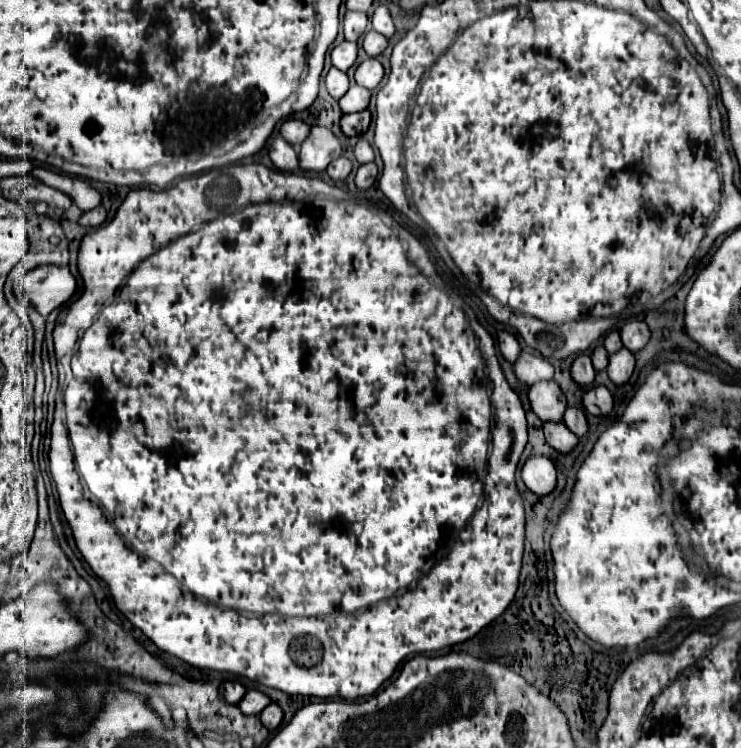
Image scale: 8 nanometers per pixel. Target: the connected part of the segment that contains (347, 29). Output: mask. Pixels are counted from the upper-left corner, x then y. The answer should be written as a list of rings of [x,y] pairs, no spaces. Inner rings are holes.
[[[347,11],[343,17],[343,33],[347,41],[357,41],[367,29],[367,15],[357,11]]]

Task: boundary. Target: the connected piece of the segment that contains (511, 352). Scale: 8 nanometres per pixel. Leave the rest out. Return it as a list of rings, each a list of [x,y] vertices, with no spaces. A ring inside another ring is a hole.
[[[499,331],[497,339],[499,339],[499,351],[503,353],[503,357],[505,357],[509,363],[515,363],[515,359],[519,357],[519,351],[521,351],[519,341],[515,339],[515,335],[509,333],[509,331]]]

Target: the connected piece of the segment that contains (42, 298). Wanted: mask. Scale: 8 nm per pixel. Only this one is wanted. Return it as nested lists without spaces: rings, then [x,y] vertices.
[[[39,265],[23,277],[21,287],[35,309],[47,317],[53,309],[71,299],[77,289],[77,281],[67,265]]]

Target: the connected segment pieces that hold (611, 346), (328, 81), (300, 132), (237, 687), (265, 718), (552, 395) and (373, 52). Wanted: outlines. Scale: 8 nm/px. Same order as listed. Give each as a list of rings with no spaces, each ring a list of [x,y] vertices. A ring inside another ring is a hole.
[[[611,329],[611,331],[605,335],[605,341],[603,341],[603,345],[605,345],[605,349],[607,349],[609,353],[615,353],[615,351],[619,351],[619,349],[623,347],[623,343],[621,343],[621,337],[619,337],[619,331],[617,331],[617,329]]]
[[[331,67],[329,73],[327,73],[327,77],[325,77],[325,87],[327,87],[327,91],[329,91],[329,95],[333,99],[341,99],[347,93],[347,89],[349,89],[347,73]]]
[[[287,119],[281,129],[279,129],[281,137],[287,139],[291,145],[299,145],[303,143],[303,139],[309,135],[309,125],[303,123],[301,119]]]
[[[225,681],[221,685],[221,695],[223,695],[223,699],[227,703],[237,705],[243,699],[243,695],[245,695],[245,687],[241,683],[237,683],[237,681]]]
[[[271,703],[271,705],[267,705],[267,707],[261,711],[259,719],[261,719],[261,723],[263,723],[269,731],[273,731],[273,729],[279,727],[279,723],[281,723],[281,719],[283,719],[283,711],[281,711],[279,705]]]
[[[555,379],[533,383],[529,387],[529,403],[541,421],[561,421],[567,409],[565,393]]]
[[[367,31],[367,35],[363,37],[363,49],[369,57],[377,57],[383,53],[383,49],[387,47],[387,37],[379,35],[377,31]]]

